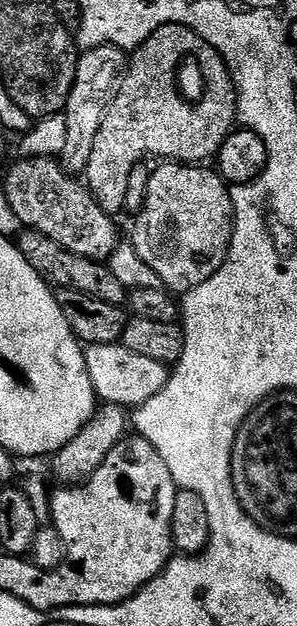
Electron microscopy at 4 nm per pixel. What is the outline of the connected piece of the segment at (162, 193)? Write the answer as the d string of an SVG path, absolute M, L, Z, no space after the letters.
M163 164L152 171L147 197L139 221L129 236L129 243L141 254L141 259L161 278L163 288L172 294L182 294L209 282L225 262L235 229L235 211L231 205L231 188L218 171L207 168L186 168L183 164Z

